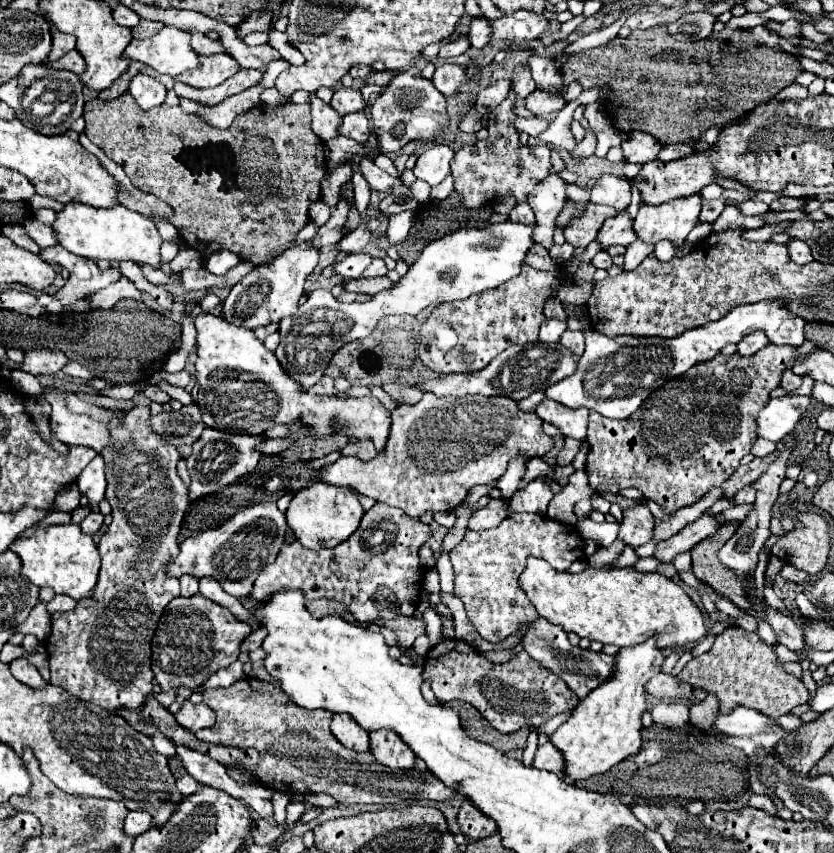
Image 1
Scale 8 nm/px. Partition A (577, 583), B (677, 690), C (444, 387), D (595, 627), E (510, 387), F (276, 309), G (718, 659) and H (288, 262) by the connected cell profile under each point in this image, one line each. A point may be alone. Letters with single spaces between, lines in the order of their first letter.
A D
B
C E
F H
G

